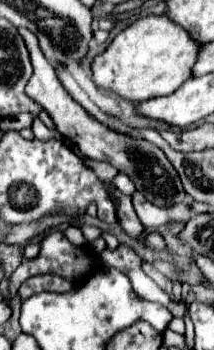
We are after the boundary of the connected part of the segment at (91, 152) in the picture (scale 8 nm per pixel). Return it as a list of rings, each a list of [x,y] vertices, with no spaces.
[[[18,29],[18,33],[22,35],[22,39],[26,41],[26,47],[30,49],[30,63],[32,63],[32,77],[26,83],[26,95],[30,99],[34,99],[36,103],[40,103],[48,115],[54,119],[56,129],[68,137],[70,141],[74,141],[78,145],[78,149],[82,151],[82,155],[86,155],[88,159],[94,161],[106,161],[112,167],[116,167],[120,173],[126,173],[136,189],[152,203],[158,207],[166,207],[166,205],[174,205],[184,201],[186,193],[182,189],[182,183],[178,181],[178,173],[174,173],[174,167],[170,165],[170,161],[166,159],[166,155],[152,143],[138,139],[138,137],[130,137],[130,135],[122,135],[116,133],[112,129],[108,129],[106,125],[94,121],[70,95],[68,91],[62,87],[62,83],[56,77],[54,67],[46,61],[44,53],[38,47],[38,39],[34,37],[34,33],[30,33],[28,29]]]

